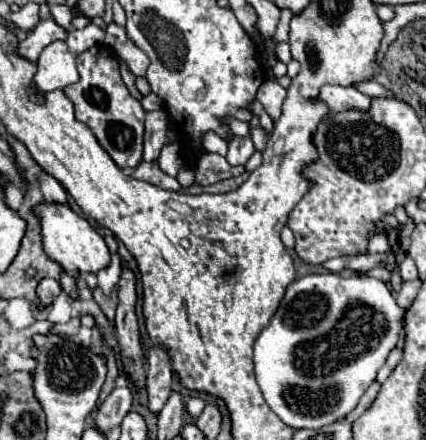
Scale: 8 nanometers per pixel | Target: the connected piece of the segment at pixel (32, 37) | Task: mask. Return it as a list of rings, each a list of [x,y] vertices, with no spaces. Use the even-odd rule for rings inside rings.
[[[48,18],[48,20],[42,20],[34,30],[28,32],[26,40],[22,40],[18,44],[18,52],[24,58],[36,62],[38,56],[40,56],[40,52],[48,44],[52,44],[54,40],[66,40],[66,38],[68,38],[68,30],[64,30],[60,24],[56,24],[54,18]]]

